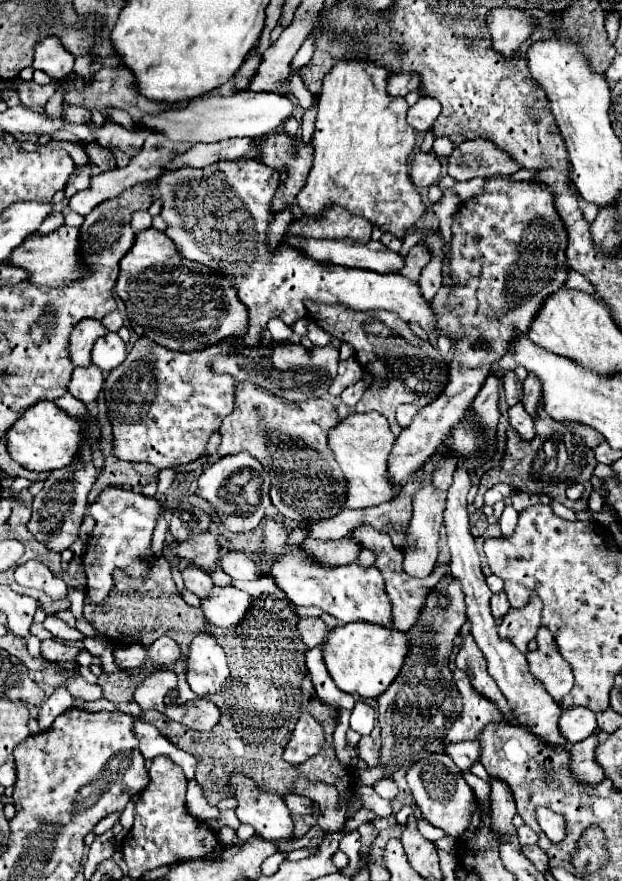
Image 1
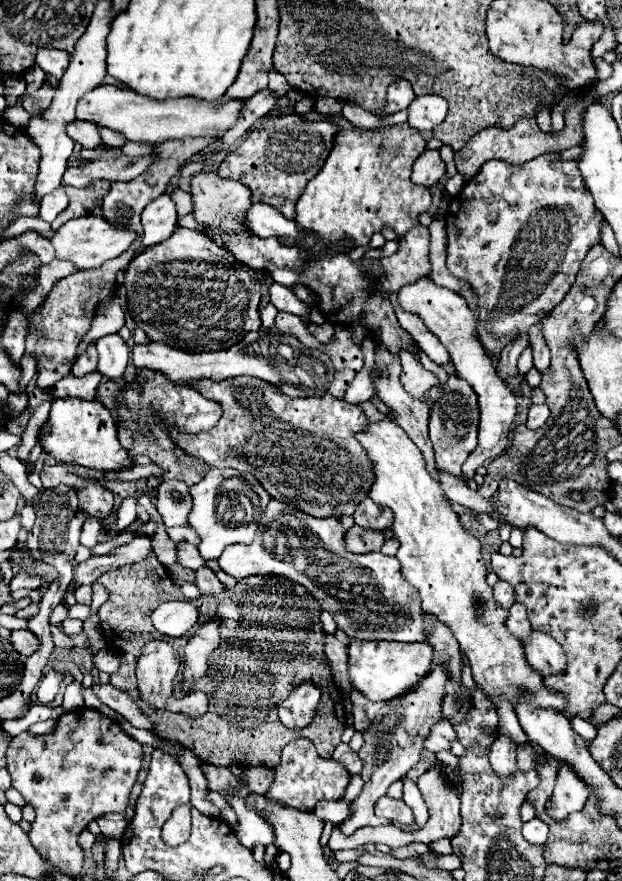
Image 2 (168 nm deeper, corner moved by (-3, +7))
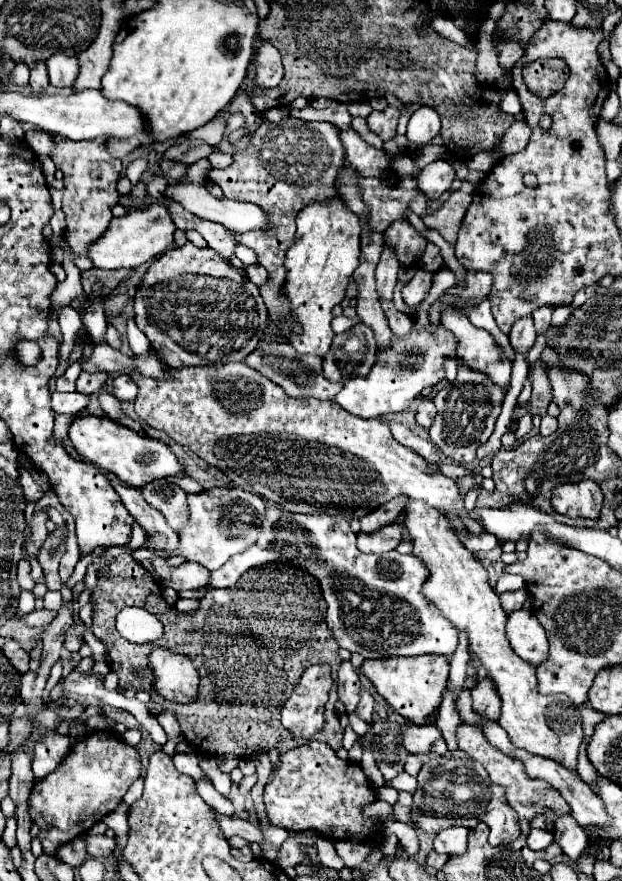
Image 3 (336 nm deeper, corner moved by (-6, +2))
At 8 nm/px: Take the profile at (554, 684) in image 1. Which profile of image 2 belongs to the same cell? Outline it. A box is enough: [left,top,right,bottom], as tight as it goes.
[524,630,566,676]

